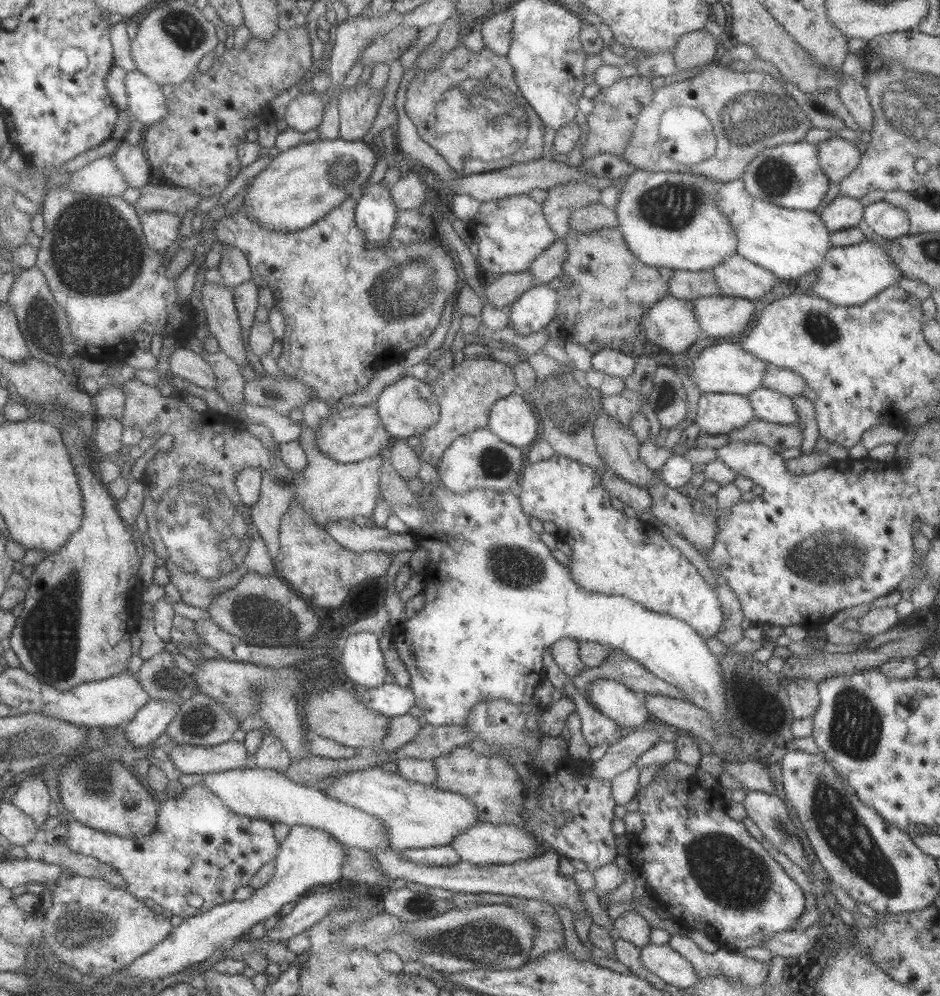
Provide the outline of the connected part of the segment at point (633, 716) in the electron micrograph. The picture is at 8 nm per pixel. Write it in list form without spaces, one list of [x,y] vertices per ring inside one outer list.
[[[606,678],[595,679],[587,687],[590,704],[619,727],[637,729],[650,719],[638,691]]]

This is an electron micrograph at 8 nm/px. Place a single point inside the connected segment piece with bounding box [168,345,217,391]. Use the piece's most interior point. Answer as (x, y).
(184, 363)

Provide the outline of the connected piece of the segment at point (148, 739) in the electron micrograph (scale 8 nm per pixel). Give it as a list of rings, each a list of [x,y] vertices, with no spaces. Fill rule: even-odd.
[[[149,699],[145,704],[141,705],[139,710],[137,710],[134,718],[123,726],[123,733],[127,740],[127,744],[131,744],[130,747],[135,748],[161,743],[162,734],[165,728],[169,725],[169,722],[177,714],[179,709],[180,706],[177,703]]]

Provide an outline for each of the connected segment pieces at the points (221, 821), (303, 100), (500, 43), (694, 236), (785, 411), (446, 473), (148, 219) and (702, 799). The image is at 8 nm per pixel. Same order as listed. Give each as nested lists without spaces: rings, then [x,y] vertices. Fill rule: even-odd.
[[[197,782],[194,785],[187,786],[185,789],[172,790],[167,793],[163,800],[161,800],[158,805],[159,810],[157,810],[157,820],[156,829],[150,832],[148,835],[137,835],[136,837],[124,837],[121,835],[113,835],[110,832],[103,832],[100,830],[95,830],[94,828],[89,828],[80,822],[70,820],[68,823],[68,828],[65,831],[65,839],[61,842],[68,846],[73,852],[81,853],[85,856],[92,856],[99,860],[99,862],[108,864],[111,866],[123,880],[126,881],[125,889],[129,894],[135,896],[139,900],[145,902],[151,901],[157,905],[158,910],[169,910],[173,914],[179,916],[182,919],[189,918],[190,916],[207,912],[210,908],[216,907],[218,904],[223,904],[229,902],[233,898],[233,892],[237,888],[248,886],[251,877],[253,877],[263,864],[268,863],[269,860],[274,860],[279,852],[280,844],[274,839],[274,832],[272,829],[272,823],[265,819],[249,818],[248,816],[235,814],[217,795],[213,795],[205,785],[200,785]],[[187,894],[198,894],[203,898],[203,904],[199,909],[194,909],[187,904],[185,901],[185,896]]]
[[[299,93],[287,105],[284,120],[287,127],[305,133],[319,127],[324,114],[321,93]]]
[[[510,10],[491,14],[478,23],[485,48],[499,56],[506,56],[511,42],[512,13]]]
[[[637,170],[624,179],[614,211],[623,242],[635,259],[672,271],[702,271],[736,254],[734,228],[716,207],[718,182],[688,171]]]
[[[756,388],[746,397],[757,419],[778,425],[789,425],[798,420],[798,414],[791,399],[769,388]]]
[[[487,426],[458,436],[443,451],[443,456],[435,467],[438,472],[440,484],[451,492],[463,494],[473,489],[489,489],[496,490],[497,492],[505,492],[506,490],[514,489],[517,482],[520,480],[520,475],[524,468],[521,450],[499,440]]]
[[[145,211],[138,215],[145,242],[151,250],[163,252],[177,240],[180,217],[163,211]]]
[[[654,775],[645,787],[639,787],[637,789],[634,799],[638,803],[637,812],[639,812],[642,818],[643,828],[637,835],[637,838],[635,838],[635,844],[637,844],[639,852],[633,852],[633,844],[629,844],[631,850],[629,850],[629,856],[626,856],[626,858],[632,866],[633,872],[643,875],[647,884],[657,894],[657,900],[661,904],[665,904],[667,912],[672,914],[674,920],[680,924],[685,922],[685,924],[689,925],[689,928],[707,932],[707,934],[713,936],[712,938],[717,938],[722,947],[732,950],[735,948],[742,949],[756,945],[760,946],[762,940],[774,932],[791,929],[791,926],[793,926],[799,915],[804,911],[804,906],[809,900],[808,897],[799,889],[795,881],[785,874],[782,867],[767,855],[767,851],[761,847],[761,842],[753,839],[747,833],[743,823],[727,816],[727,813],[725,813],[727,802],[721,799],[721,796],[719,796],[719,800],[715,800],[713,794],[711,794],[711,790],[703,789],[700,784],[697,786],[695,784],[689,784],[687,779],[675,780]]]

